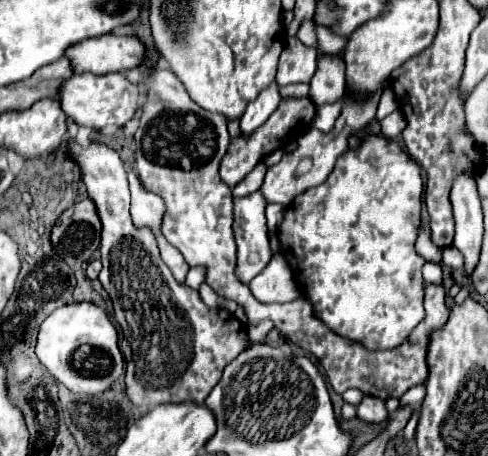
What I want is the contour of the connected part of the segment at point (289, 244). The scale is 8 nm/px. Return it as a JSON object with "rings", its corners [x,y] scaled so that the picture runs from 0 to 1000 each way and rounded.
{"rings":[[[752,294],[732,329],[711,329],[711,333],[703,333],[691,346],[686,368],[670,386],[670,395],[666,395],[662,408],[625,417],[621,425],[613,425],[592,447],[592,456],[584,465],[584,482],[568,500],[568,518],[572,518],[572,535],[576,535],[572,553],[592,575],[592,583],[596,583],[605,610],[609,610],[609,623],[621,636],[621,649],[637,662],[641,689],[666,715],[674,715],[678,724],[686,724],[703,741],[736,750],[740,759],[748,759],[756,768],[801,768],[801,763],[826,754],[830,741],[842,732],[842,724],[871,697],[871,680],[867,680],[871,614],[863,605],[863,588],[871,579],[871,566],[859,561],[855,548],[850,548],[850,526],[859,518],[859,496],[863,496],[863,430],[867,430],[867,395],[863,395],[863,368],[859,368],[859,360],[809,307],[797,307],[797,303],[773,298],[773,294]]]}

